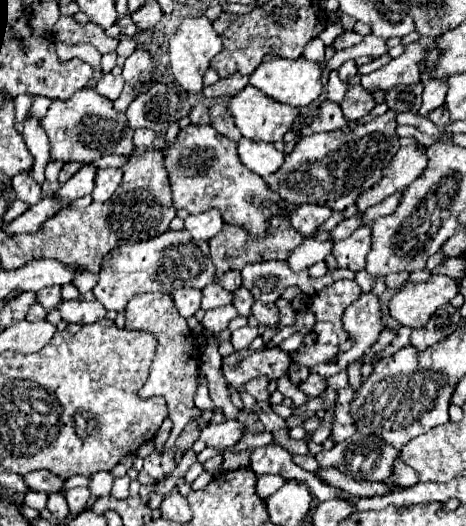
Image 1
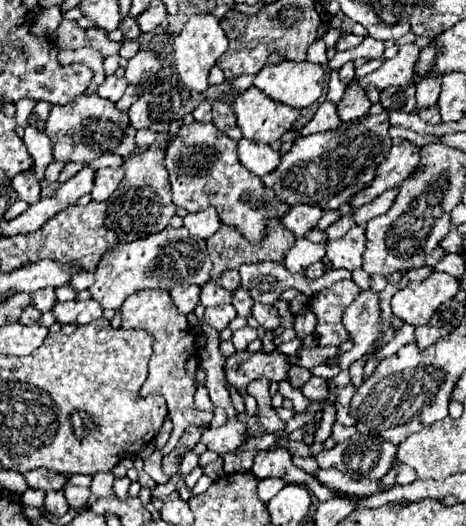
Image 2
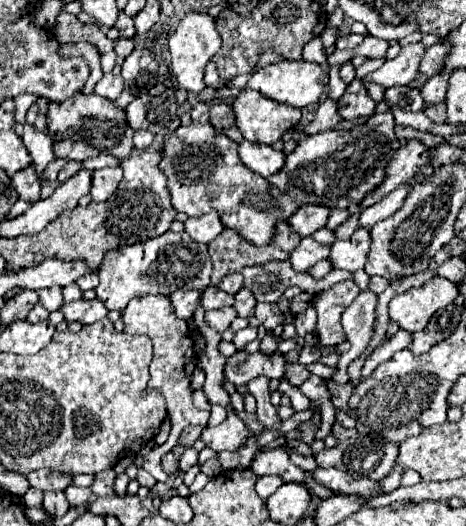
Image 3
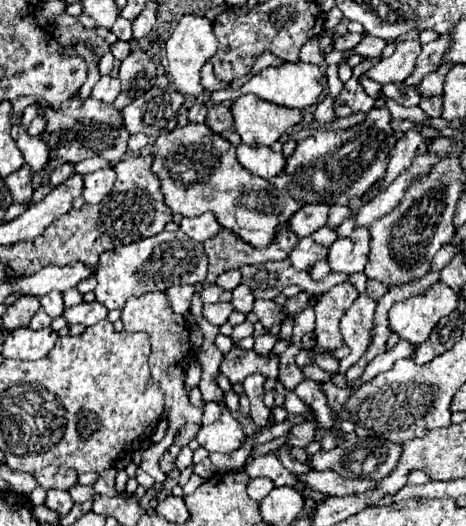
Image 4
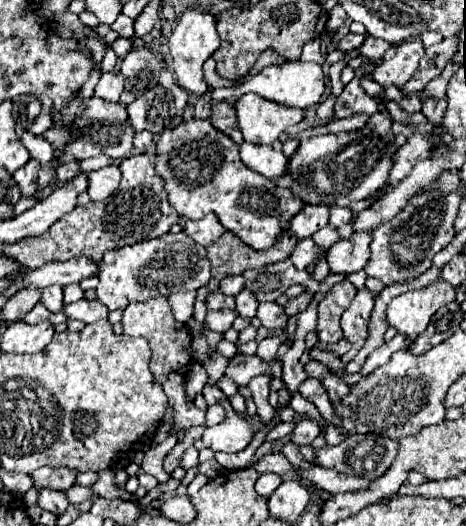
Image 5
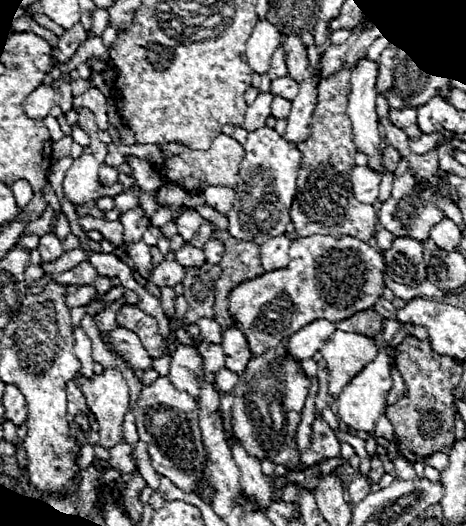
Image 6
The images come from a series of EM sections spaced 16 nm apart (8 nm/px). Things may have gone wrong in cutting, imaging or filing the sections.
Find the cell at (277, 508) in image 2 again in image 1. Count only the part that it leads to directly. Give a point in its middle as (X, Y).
(289, 506)

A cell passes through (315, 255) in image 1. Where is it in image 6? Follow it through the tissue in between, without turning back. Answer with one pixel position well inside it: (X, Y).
(210, 332)

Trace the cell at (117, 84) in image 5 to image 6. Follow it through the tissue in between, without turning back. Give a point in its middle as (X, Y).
(447, 235)

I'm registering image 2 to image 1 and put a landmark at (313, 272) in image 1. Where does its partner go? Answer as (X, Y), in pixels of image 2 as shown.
(309, 273)

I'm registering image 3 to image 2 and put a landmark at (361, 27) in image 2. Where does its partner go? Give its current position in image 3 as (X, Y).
(362, 26)

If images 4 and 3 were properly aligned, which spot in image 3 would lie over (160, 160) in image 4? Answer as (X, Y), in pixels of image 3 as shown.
(165, 158)

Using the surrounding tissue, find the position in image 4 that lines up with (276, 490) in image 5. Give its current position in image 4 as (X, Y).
(268, 494)

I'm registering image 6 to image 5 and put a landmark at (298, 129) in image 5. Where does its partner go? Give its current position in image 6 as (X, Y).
(322, 382)

